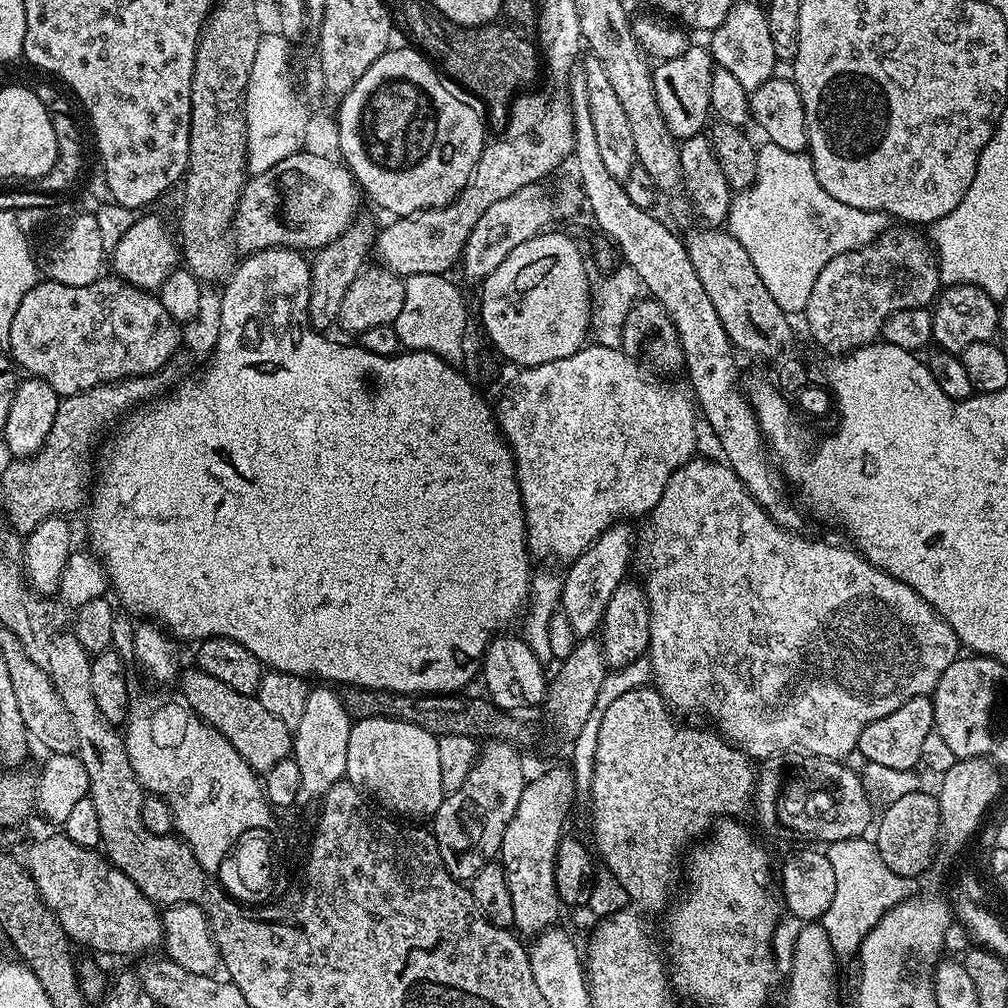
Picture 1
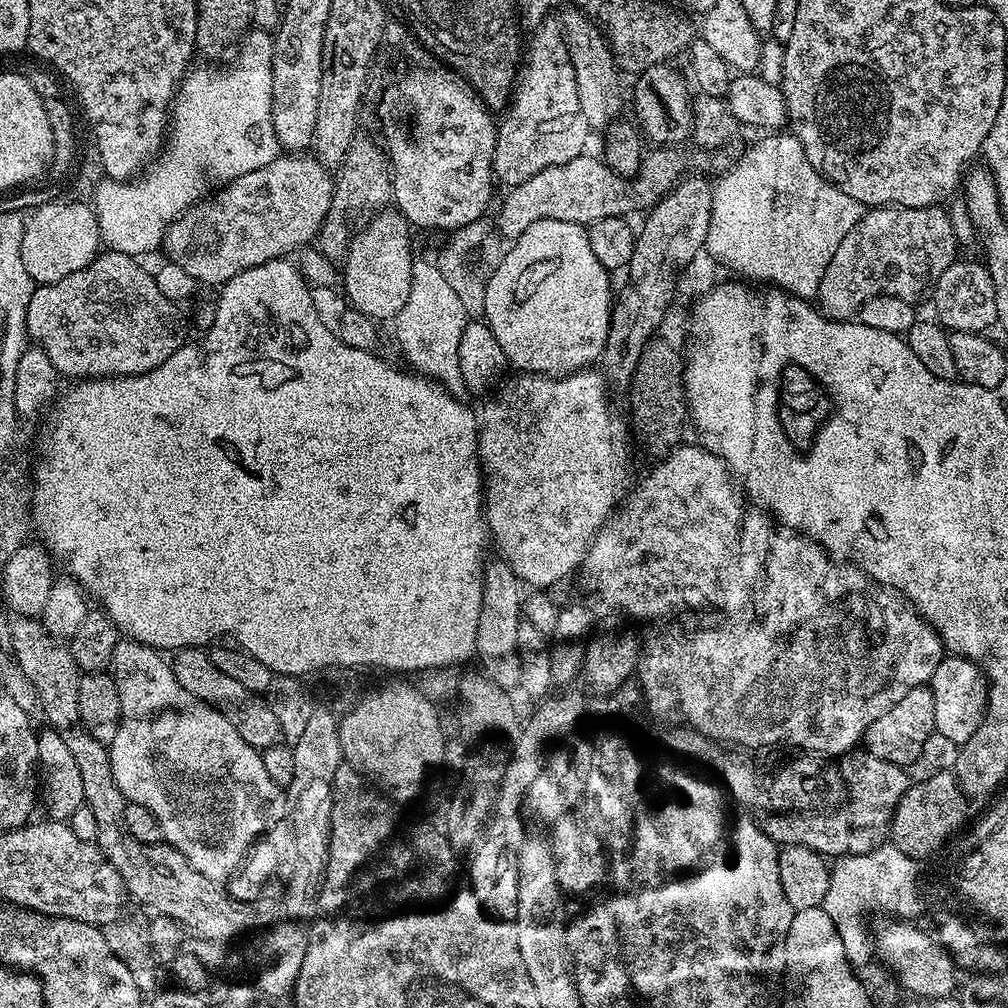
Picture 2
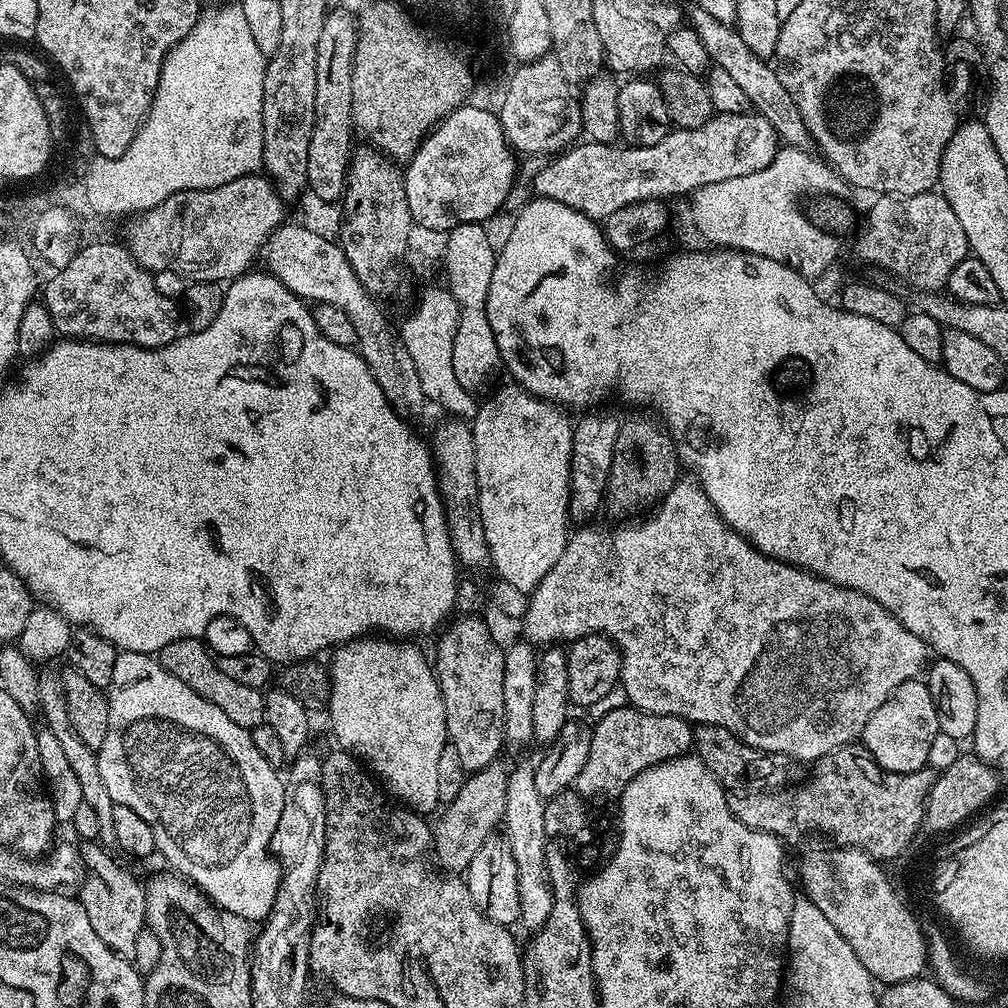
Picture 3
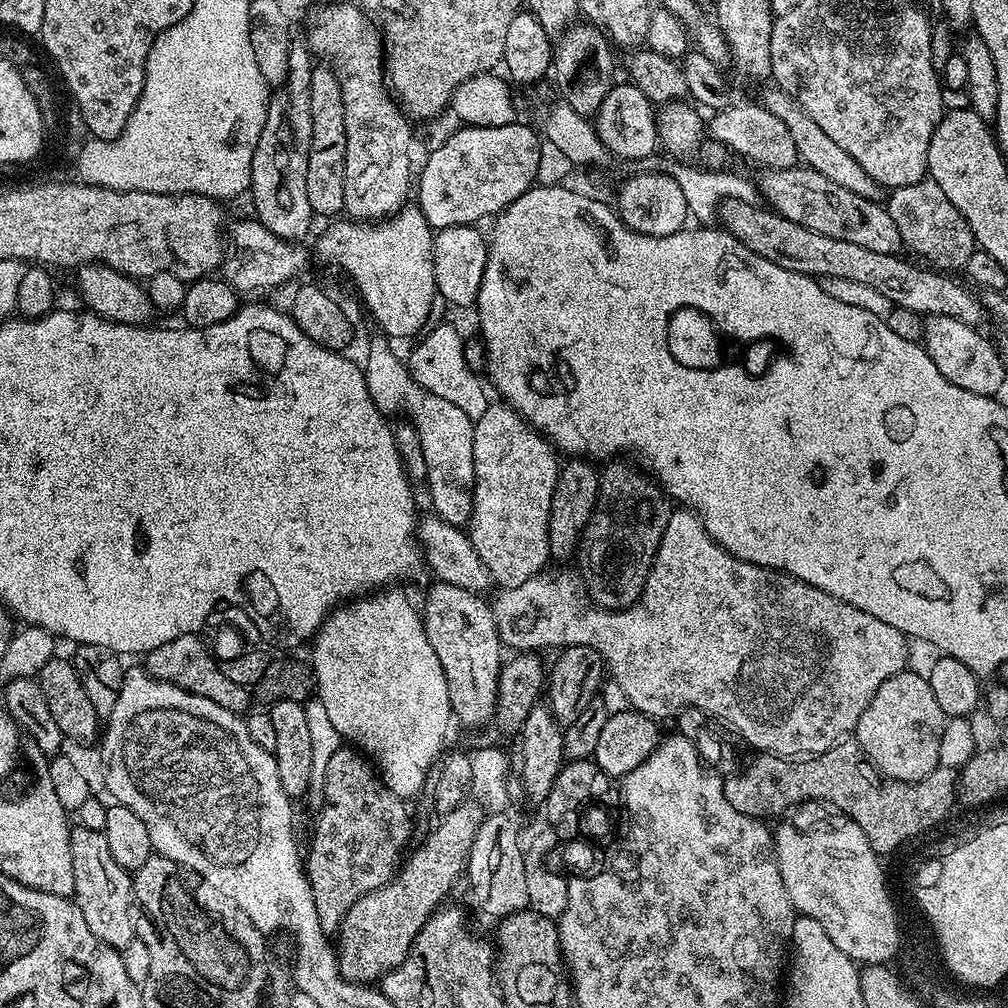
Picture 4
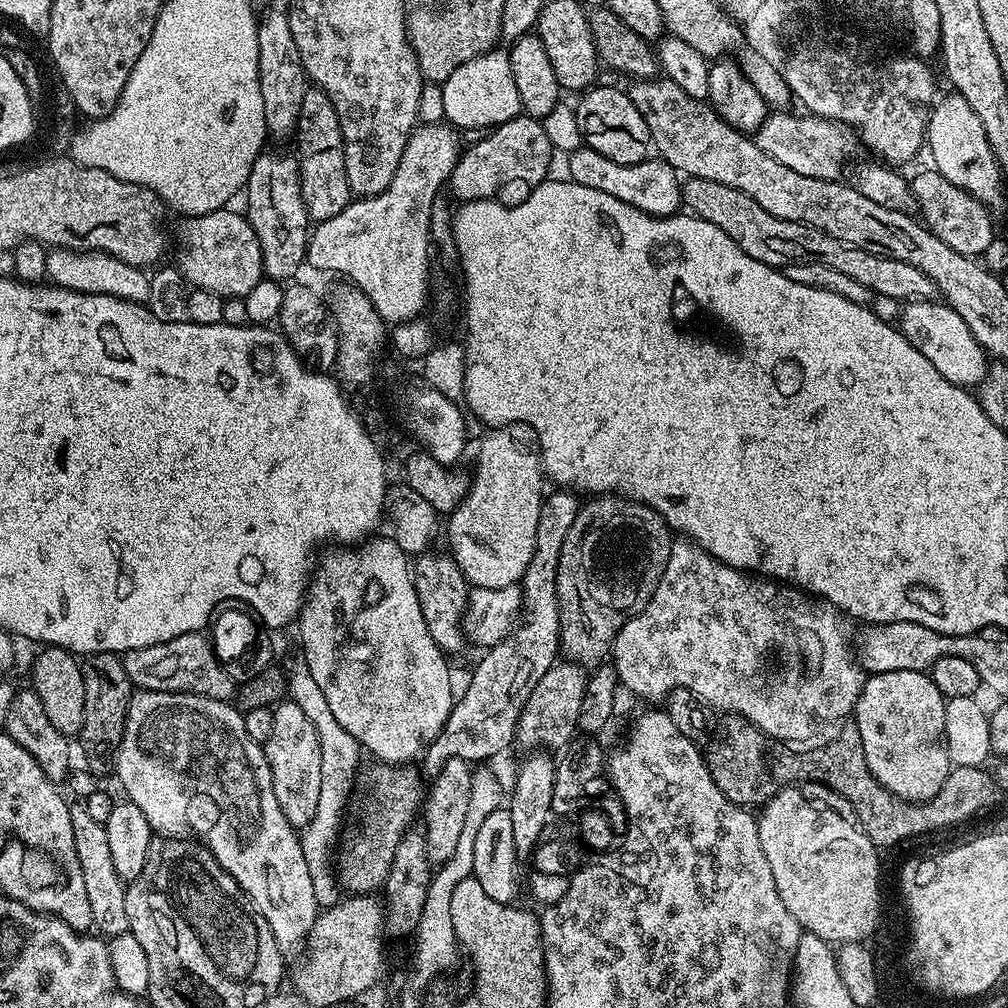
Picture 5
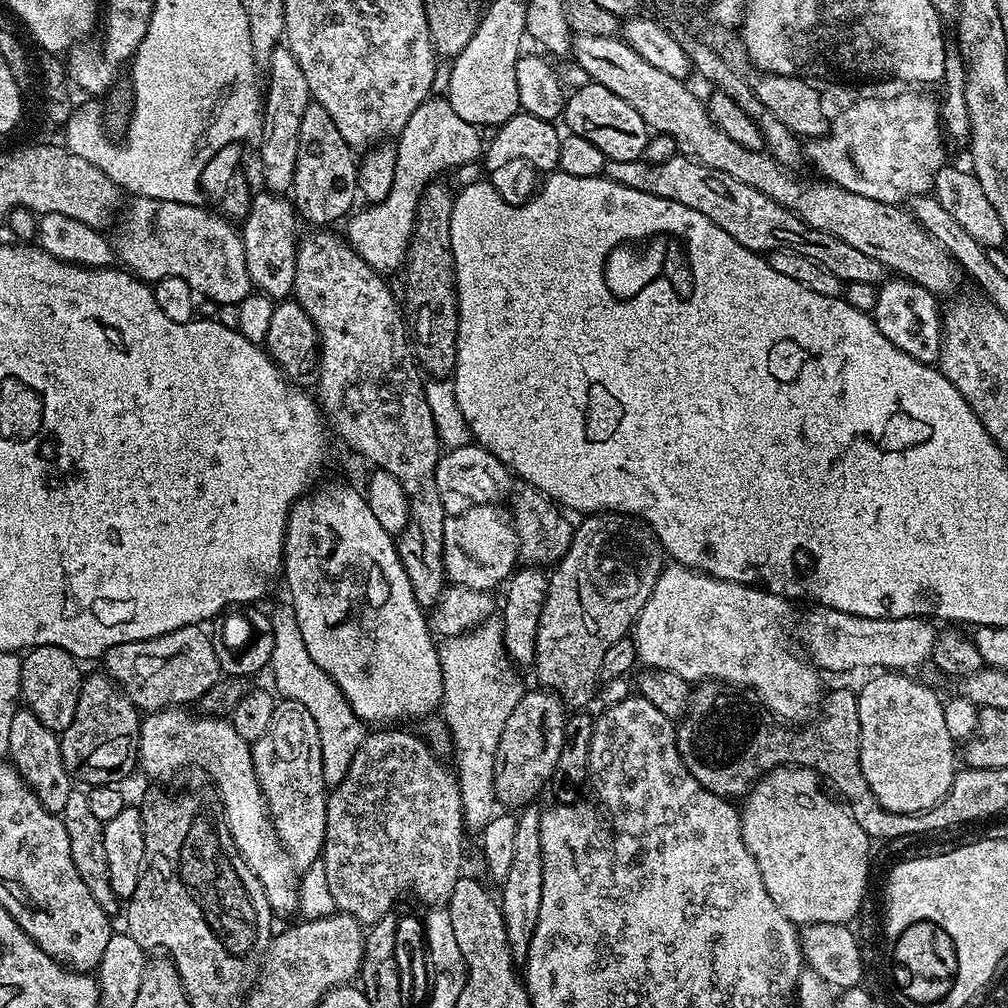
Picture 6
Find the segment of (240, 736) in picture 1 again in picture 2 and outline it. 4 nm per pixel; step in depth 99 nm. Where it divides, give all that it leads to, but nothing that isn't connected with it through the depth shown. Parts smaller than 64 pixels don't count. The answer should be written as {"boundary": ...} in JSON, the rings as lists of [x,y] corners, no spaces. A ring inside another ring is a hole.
{"boundary":[[[203,647],[181,648],[173,656],[176,657],[171,657],[170,663],[178,686],[182,686],[182,690],[190,690],[194,698],[221,712],[226,722],[230,722],[230,726],[234,726],[234,730],[238,730],[250,746],[263,750],[281,739],[278,718],[274,718],[274,710],[270,710],[267,699],[261,693],[246,690],[246,686],[241,686],[236,679],[222,674],[222,670],[210,662]]]}

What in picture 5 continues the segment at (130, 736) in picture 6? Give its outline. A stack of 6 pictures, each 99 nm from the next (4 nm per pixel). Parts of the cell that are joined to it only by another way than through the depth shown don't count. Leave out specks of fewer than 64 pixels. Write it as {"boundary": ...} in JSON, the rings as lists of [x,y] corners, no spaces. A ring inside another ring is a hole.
{"boundary":[[[90,652],[83,657],[80,669],[86,686],[86,718],[82,718],[82,730],[78,743],[92,756],[115,753],[120,745],[124,719],[134,686],[124,669],[123,659],[114,652]]]}

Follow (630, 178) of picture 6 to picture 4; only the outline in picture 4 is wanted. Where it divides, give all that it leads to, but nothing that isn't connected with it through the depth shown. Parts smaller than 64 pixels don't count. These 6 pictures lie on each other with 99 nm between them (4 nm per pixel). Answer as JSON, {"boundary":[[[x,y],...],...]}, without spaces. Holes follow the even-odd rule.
{"boundary":[[[730,200],[727,201],[719,209],[718,212],[718,220],[722,225],[725,232],[728,232],[734,238],[738,238],[738,242],[742,242],[747,246],[754,254],[758,254],[762,258],[766,258],[770,262],[774,262],[778,266],[782,266],[786,270],[794,270],[795,272],[801,272],[802,274],[806,274],[807,276],[811,276],[813,278],[819,278],[822,276],[829,276],[830,278],[850,278],[850,282],[862,282],[865,286],[874,286],[874,290],[879,290],[883,296],[886,298],[890,298],[890,302],[898,308],[905,308],[906,310],[914,310],[922,317],[929,316],[945,316],[946,318],[958,318],[958,322],[966,322],[967,324],[971,324],[973,326],[979,325],[981,322],[980,319],[985,319],[986,309],[982,303],[981,297],[979,295],[974,296],[968,289],[963,288],[962,285],[959,284],[958,281],[955,280],[955,275],[945,274],[940,270],[933,270],[931,267],[923,266],[924,268],[919,268],[916,264],[911,264],[908,260],[903,260],[903,255],[897,254],[895,252],[891,252],[890,254],[878,254],[878,250],[866,250],[866,246],[858,246],[854,242],[842,242],[842,238],[826,238],[826,234],[818,234],[814,230],[810,230],[806,226],[798,226],[798,222],[790,222],[786,218],[782,218],[779,212],[773,212],[771,208],[767,206],[759,206],[760,208],[755,208],[757,205],[755,203],[746,201],[746,200]]]}

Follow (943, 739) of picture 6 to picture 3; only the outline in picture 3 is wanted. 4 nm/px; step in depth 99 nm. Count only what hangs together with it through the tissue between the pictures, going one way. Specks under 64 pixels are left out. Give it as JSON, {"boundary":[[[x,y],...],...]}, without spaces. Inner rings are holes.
{"boundary":[[[920,678],[907,680],[870,714],[870,722],[864,727],[863,746],[888,772],[917,772],[929,767],[930,750],[936,747],[936,738],[941,735],[939,717],[927,683]]]}

